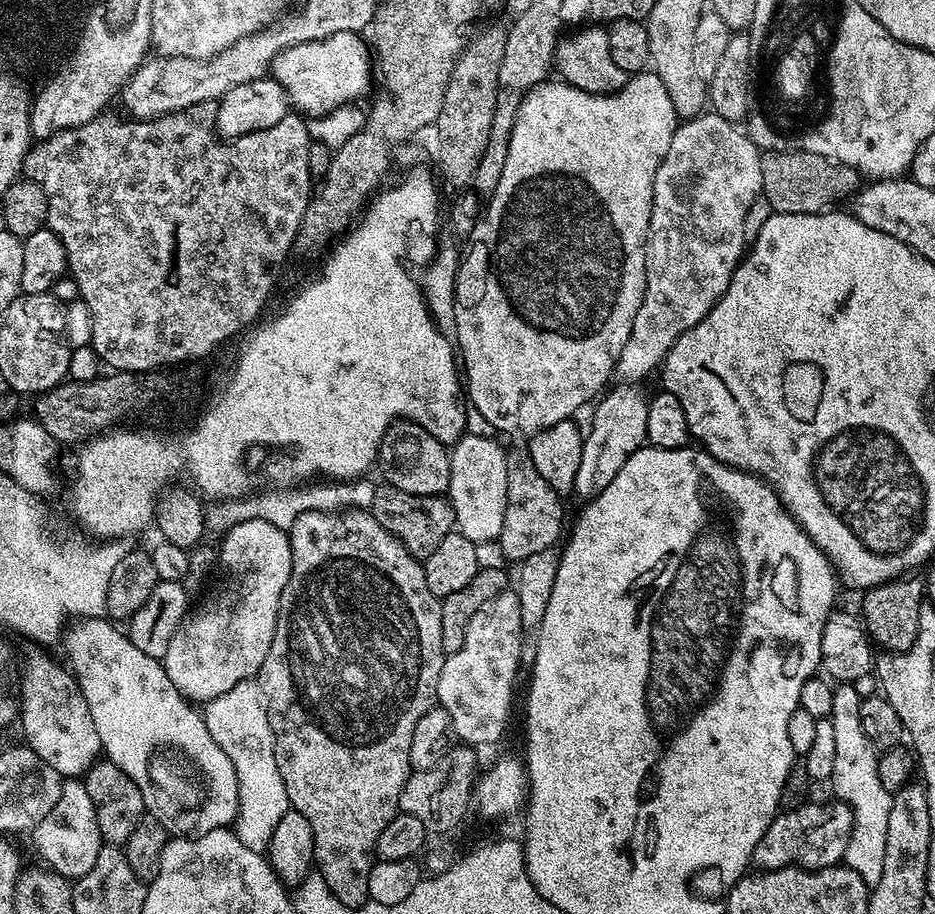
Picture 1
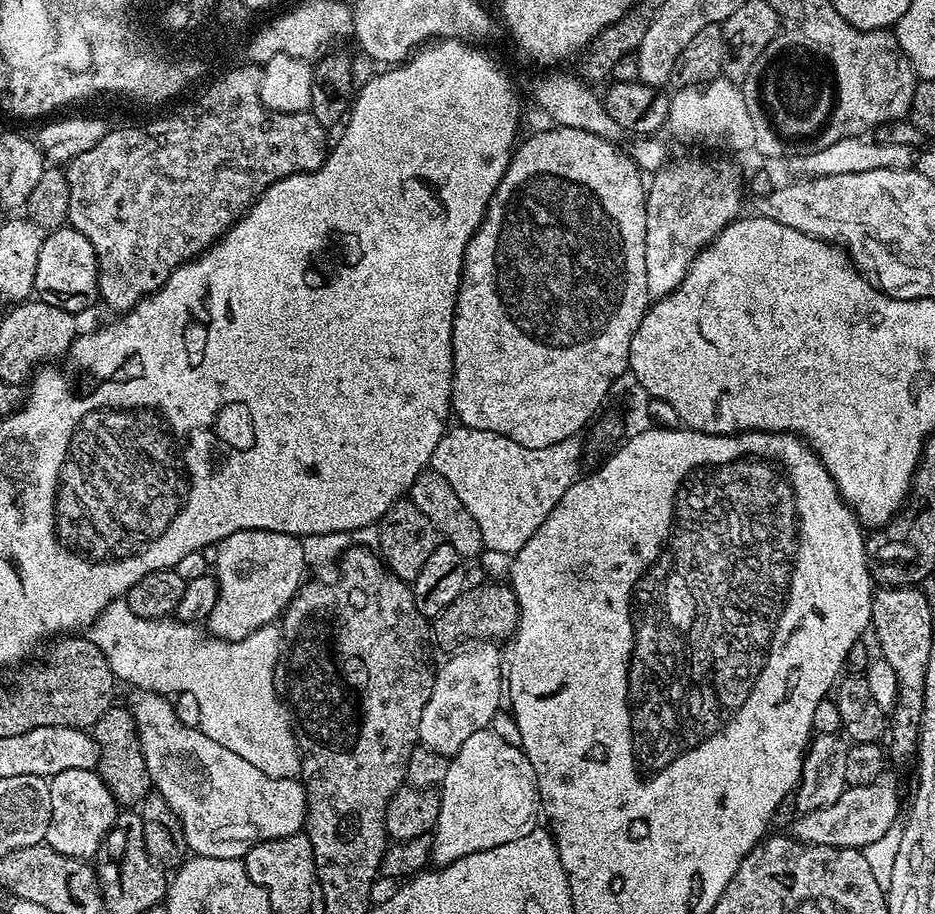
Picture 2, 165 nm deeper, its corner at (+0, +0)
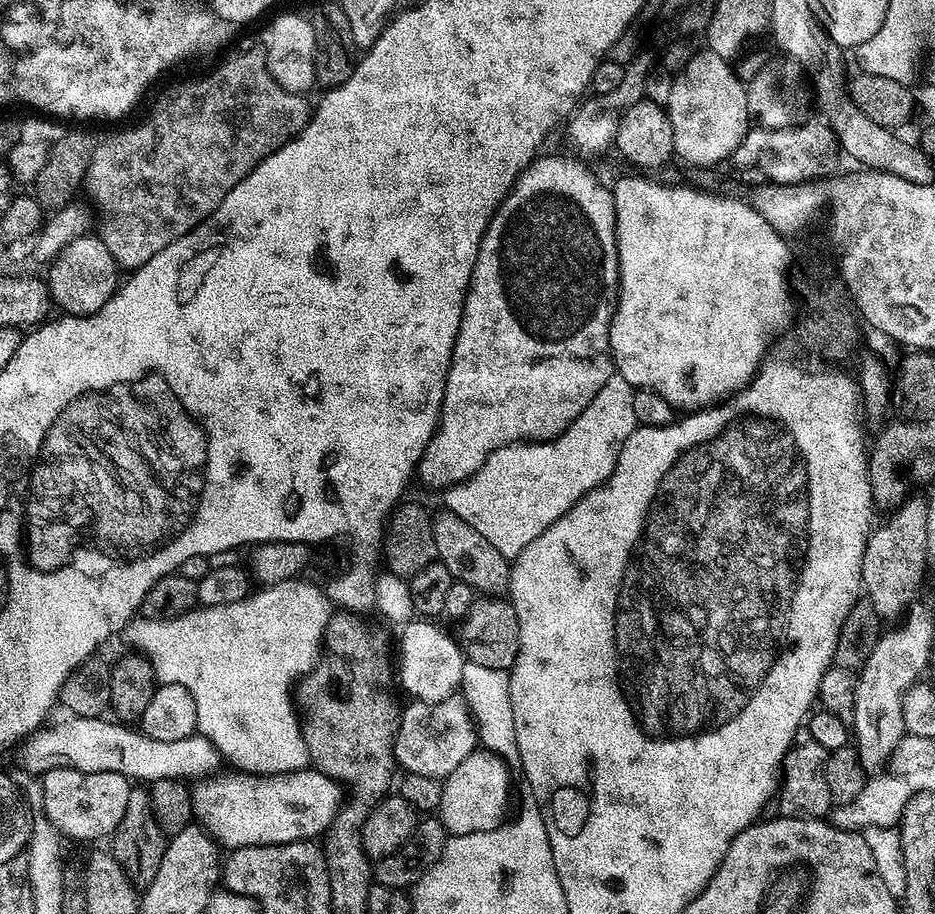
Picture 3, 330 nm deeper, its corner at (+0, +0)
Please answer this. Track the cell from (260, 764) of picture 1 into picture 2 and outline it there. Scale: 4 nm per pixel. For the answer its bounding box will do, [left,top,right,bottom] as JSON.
[86,602,302,779]

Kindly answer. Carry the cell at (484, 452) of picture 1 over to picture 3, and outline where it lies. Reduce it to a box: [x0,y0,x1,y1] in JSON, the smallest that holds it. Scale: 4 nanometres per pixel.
[443,374,638,558]

